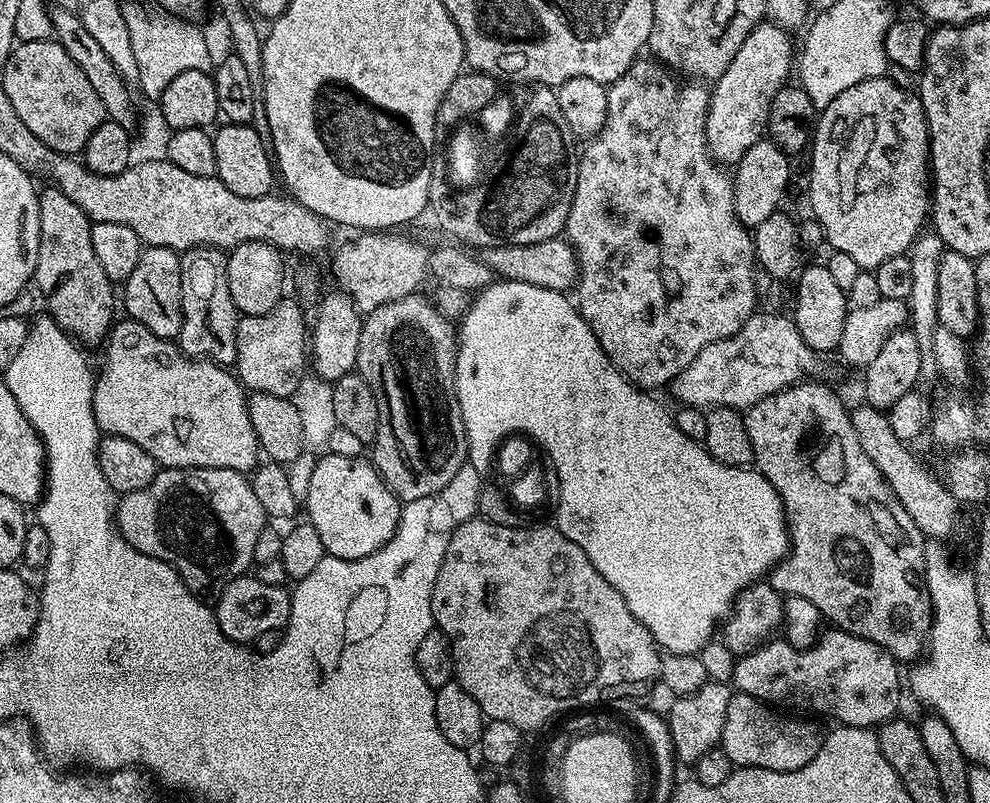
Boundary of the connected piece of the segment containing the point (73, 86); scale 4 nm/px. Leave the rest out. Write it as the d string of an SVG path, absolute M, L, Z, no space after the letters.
M55 38L17 43L2 73L2 87L18 118L27 124L30 134L56 152L76 154L84 150L96 128L106 120L94 86Z

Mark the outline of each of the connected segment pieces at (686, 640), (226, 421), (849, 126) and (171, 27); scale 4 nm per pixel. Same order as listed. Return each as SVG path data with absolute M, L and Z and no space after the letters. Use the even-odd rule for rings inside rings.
M497 279L486 288L480 289L475 293L474 299L468 305L468 311L464 313L458 324L458 347L456 350L456 397L460 403L462 410L462 418L464 419L464 429L466 430L466 438L468 439L468 458L467 463L474 466L474 470L478 470L482 474L491 473L492 470L492 440L496 440L496 436L500 436L500 432L508 432L508 428L528 428L528 432L536 432L536 436L540 436L540 440L544 440L544 444L548 444L548 452L552 452L552 456L556 456L556 468L560 468L560 505L554 509L555 527L559 528L562 534L566 534L566 538L570 538L576 543L586 554L586 558L590 558L590 562L594 562L594 570L598 570L598 574L602 574L602 578L606 578L606 582L610 582L610 586L614 586L614 590L618 590L618 594L622 594L622 598L626 602L626 606L630 606L630 614L634 614L634 618L638 618L638 622L642 622L642 626L646 626L646 630L651 634L652 639L664 652L677 652L678 654L696 654L701 651L700 647L711 638L717 635L718 629L721 627L722 621L732 611L732 605L735 604L737 596L743 588L748 588L751 584L757 583L758 576L752 571L757 568L764 574L771 573L772 569L788 555L790 541L788 539L788 525L784 515L784 504L780 500L780 495L776 492L776 488L767 478L761 474L755 467L745 466L743 468L735 468L729 464L723 464L710 455L703 443L694 438L686 438L686 434L682 434L682 430L678 430L676 421L671 411L667 412L658 401L655 395L649 394L645 389L636 387L631 380L627 380L619 370L610 362L610 358L602 350L602 346L598 342L598 338L594 334L594 330L590 330L588 323L580 316L580 309L571 299L563 292L555 292L554 290L546 290L542 286L530 286L526 282L514 282L513 280Z
M124 318L121 324L120 321L113 323L106 339L103 341L103 348L104 357L100 360L100 372L98 368L92 386L92 409L94 410L94 418L101 433L110 436L121 436L130 442L134 442L134 446L142 446L142 450L146 450L146 454L150 454L150 458L154 458L157 465L164 468L225 468L226 470L248 474L257 467L262 453L260 444L256 441L254 426L250 422L246 392L239 379L227 367L213 364L210 360L184 355L180 350L179 343L158 338L158 334L146 330L146 326L142 326L137 320L131 318Z
M887 75L875 76L866 82L858 82L858 86L850 86L850 90L842 90L830 106L819 113L814 125L814 135L810 141L812 152L812 173L808 176L808 196L812 199L812 212L816 215L815 223L819 225L823 239L829 244L829 249L850 254L854 262L862 270L875 270L886 258L903 256L911 249L913 240L920 235L930 212L930 153L928 150L928 123L924 117L924 107L915 91L907 92L899 88Z
M136 12L127 13L130 30L130 47L134 50L134 58L138 62L138 88L152 98L159 98L166 86L178 78L178 74L186 74L186 70L202 70L208 72L208 40L196 29L195 23L179 16L159 14L160 16L139 16Z

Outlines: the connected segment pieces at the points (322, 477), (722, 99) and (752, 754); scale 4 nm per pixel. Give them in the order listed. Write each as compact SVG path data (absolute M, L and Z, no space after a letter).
M331 454L317 459L306 501L306 520L318 530L327 555L357 560L374 554L396 532L401 507L401 501L386 486L375 464L367 459L351 460Z
M761 22L749 34L746 42L738 46L738 54L734 54L734 62L726 66L726 70L714 81L708 98L708 113L706 114L706 142L713 160L724 166L735 166L740 163L742 154L754 146L765 135L768 127L770 106L780 89L789 83L788 75L794 72L794 48L789 29L779 28L771 22Z
M736 692L730 698L728 721L720 739L724 753L732 759L733 765L742 768L765 768L789 772L806 766L806 762L810 762L818 754L825 733L819 732L808 718L795 720L792 716L795 715L785 714L748 696L745 692Z

